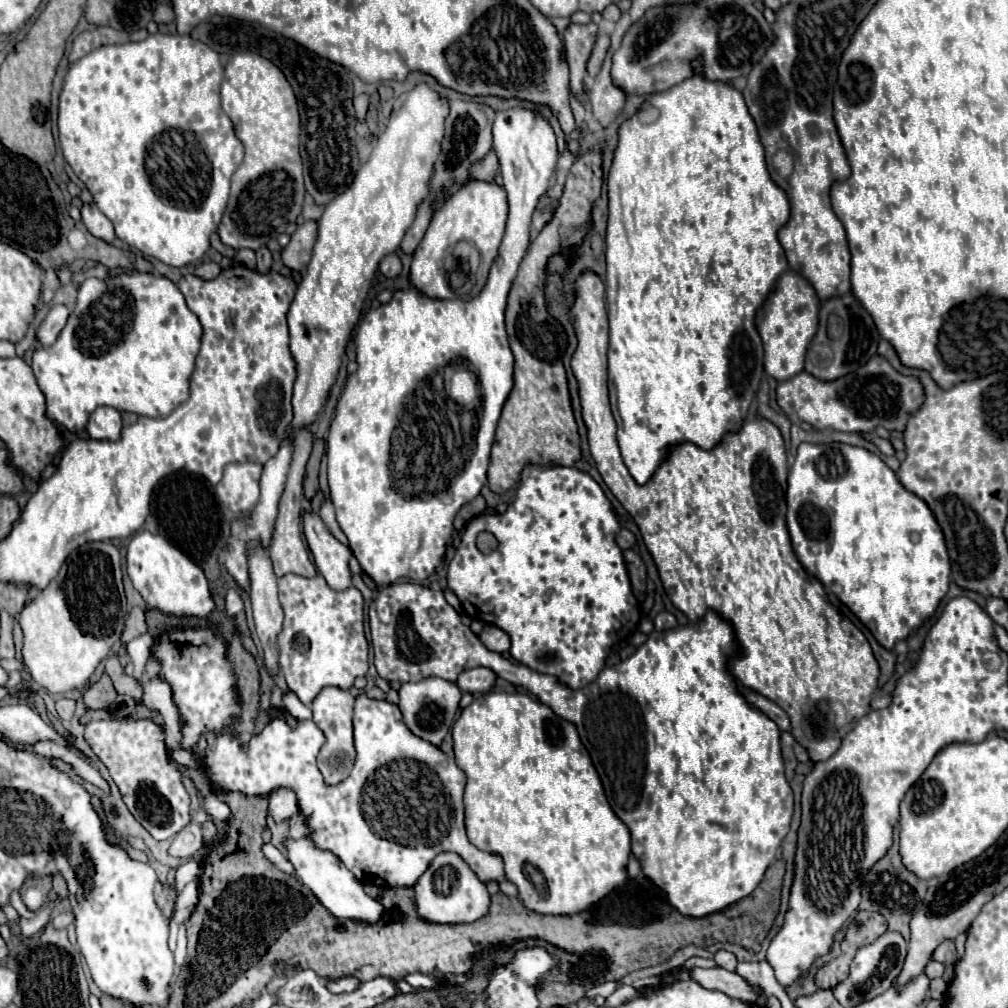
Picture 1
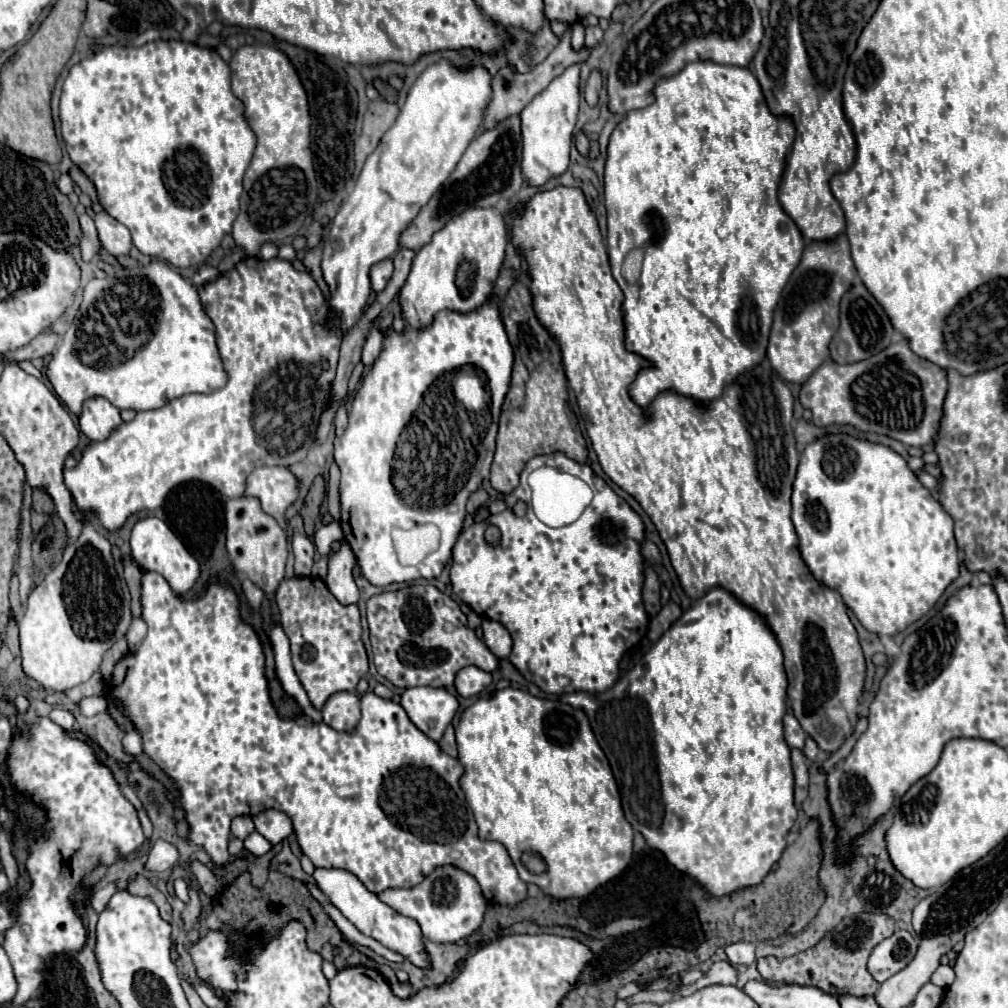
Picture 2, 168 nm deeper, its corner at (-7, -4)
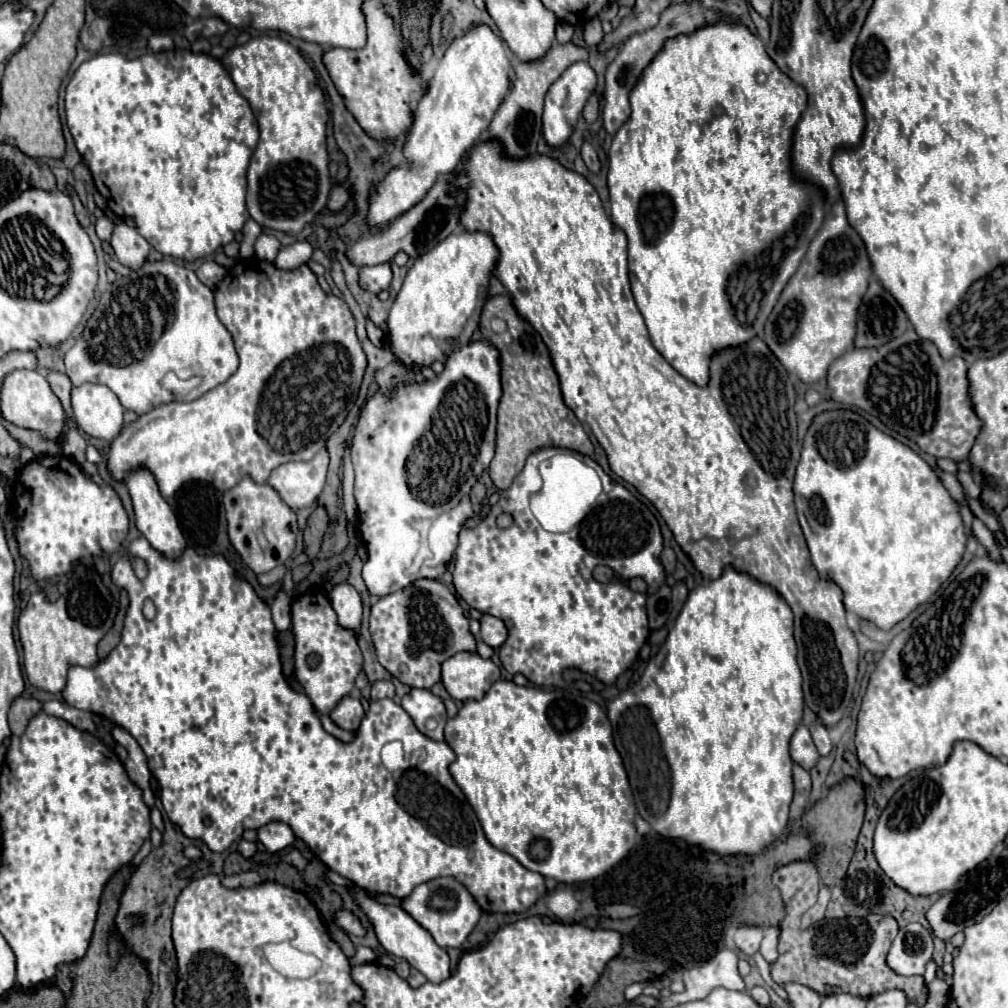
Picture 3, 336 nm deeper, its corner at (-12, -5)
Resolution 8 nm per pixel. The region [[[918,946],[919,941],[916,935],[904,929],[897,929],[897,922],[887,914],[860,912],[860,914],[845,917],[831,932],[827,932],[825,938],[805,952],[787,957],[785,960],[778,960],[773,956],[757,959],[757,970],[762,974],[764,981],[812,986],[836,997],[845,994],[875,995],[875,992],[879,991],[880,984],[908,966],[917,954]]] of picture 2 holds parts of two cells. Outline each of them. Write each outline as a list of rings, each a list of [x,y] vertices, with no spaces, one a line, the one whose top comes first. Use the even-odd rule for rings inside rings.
[[[873,912],[853,914],[845,917],[831,932],[827,932],[825,938],[805,952],[787,957],[785,960],[778,960],[777,957],[773,956],[757,959],[757,970],[762,974],[764,981],[812,986],[836,997],[845,994],[853,996],[875,995],[875,992],[879,991],[879,984],[868,973],[867,962],[874,947],[882,940],[892,936],[895,930],[897,930],[897,922],[887,914]]]
[[[897,929],[892,936],[879,942],[872,950],[867,970],[879,985],[906,968],[917,954],[919,941],[916,935]]]

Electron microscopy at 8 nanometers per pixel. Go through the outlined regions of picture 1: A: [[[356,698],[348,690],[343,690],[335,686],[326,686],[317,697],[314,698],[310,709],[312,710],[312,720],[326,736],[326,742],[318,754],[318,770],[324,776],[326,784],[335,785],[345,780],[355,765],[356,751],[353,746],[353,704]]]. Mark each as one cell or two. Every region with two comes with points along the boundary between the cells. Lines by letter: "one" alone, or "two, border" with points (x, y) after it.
A: one

